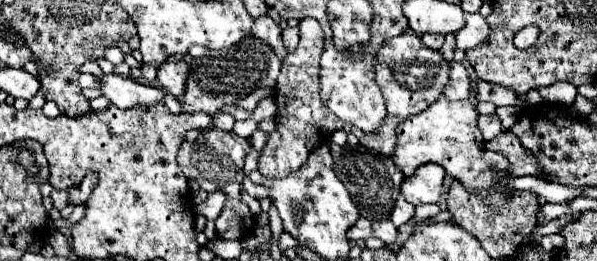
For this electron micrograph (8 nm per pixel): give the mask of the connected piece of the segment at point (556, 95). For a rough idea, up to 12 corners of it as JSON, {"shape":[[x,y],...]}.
{"shape":[[559,81],[539,89],[541,97],[557,105],[573,105],[577,88]]}

